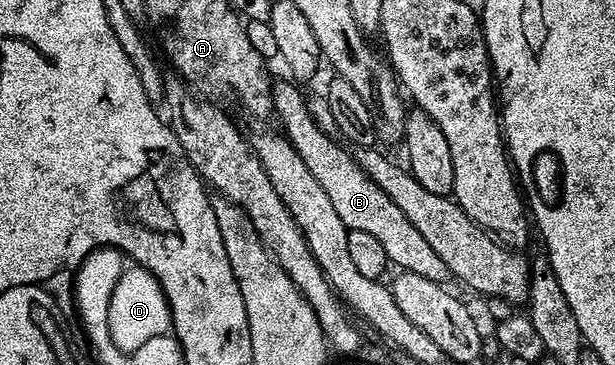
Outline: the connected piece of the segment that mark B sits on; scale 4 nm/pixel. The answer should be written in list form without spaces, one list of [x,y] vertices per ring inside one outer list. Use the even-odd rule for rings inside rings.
[[[278,80],[273,84],[272,113],[280,120],[279,128],[294,147],[294,151],[302,155],[302,163],[306,163],[310,175],[314,175],[322,191],[326,191],[326,196],[337,215],[341,217],[342,223],[346,223],[348,230],[367,231],[374,235],[374,239],[382,243],[389,262],[397,270],[422,275],[422,279],[447,282],[450,274],[446,263],[442,263],[442,258],[431,249],[430,243],[426,243],[426,239],[416,230],[414,223],[410,223],[410,219],[402,215],[402,211],[394,204],[394,199],[390,199],[390,195],[386,195],[386,191],[382,191],[382,187],[378,187],[378,183],[374,183],[374,179],[367,177],[362,167],[358,167],[351,152],[347,148],[344,150],[345,146],[333,134],[322,131],[322,127],[314,123],[305,94],[300,94],[295,89],[297,86],[292,85]]]

